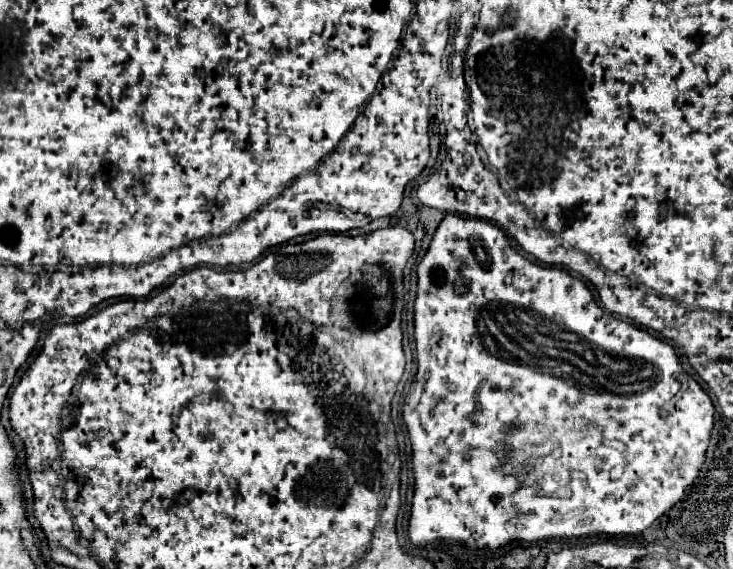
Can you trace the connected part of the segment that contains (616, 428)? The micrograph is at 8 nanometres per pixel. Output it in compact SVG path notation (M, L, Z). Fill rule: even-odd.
M445 215L435 231L427 255L417 267L417 275L419 291L415 301L415 343L419 373L403 407L413 443L415 495L409 519L409 535L413 543L455 539L471 547L497 549L517 539L537 543L551 537L571 539L595 533L635 535L665 515L683 497L683 491L697 479L703 465L713 429L715 407L699 383L683 373L681 361L669 343L609 315L597 307L589 287L581 279L571 277L563 269L531 263L511 247L499 227L481 219Z

